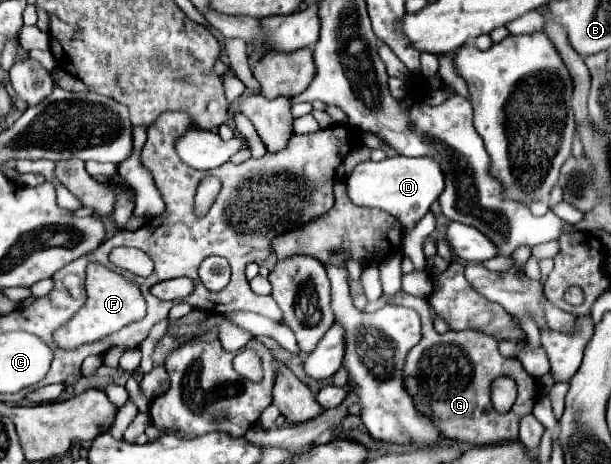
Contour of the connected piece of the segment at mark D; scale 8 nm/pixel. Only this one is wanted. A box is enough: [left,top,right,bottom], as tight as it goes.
[346,157,444,235]

